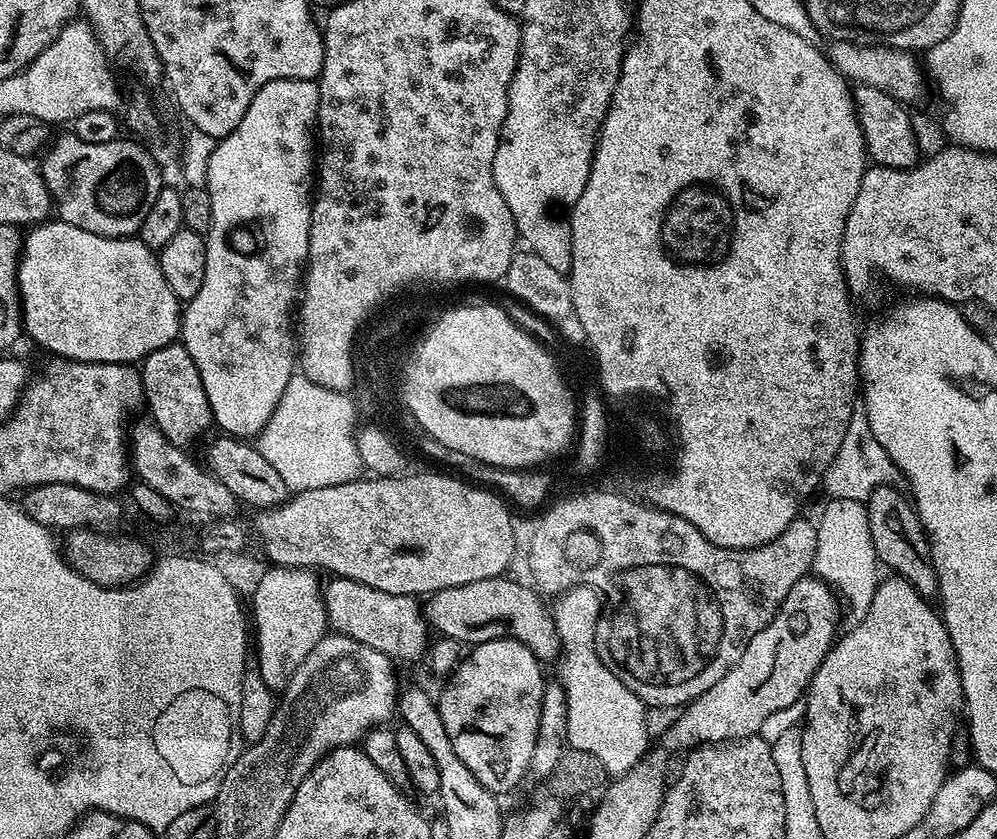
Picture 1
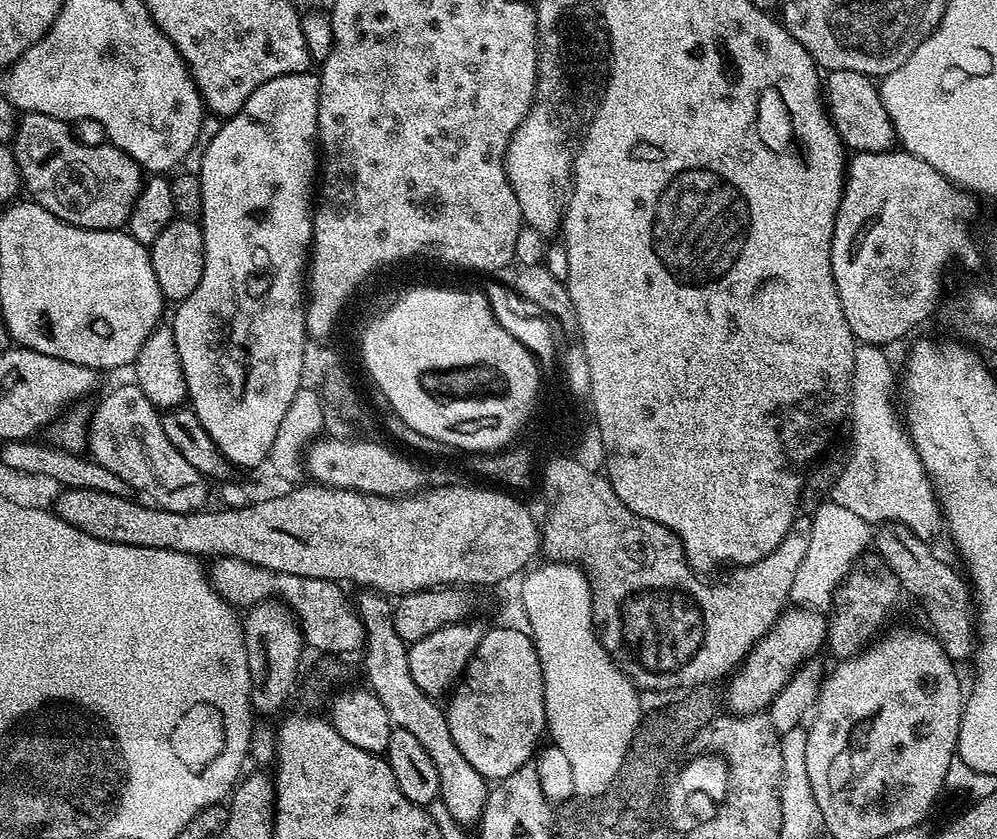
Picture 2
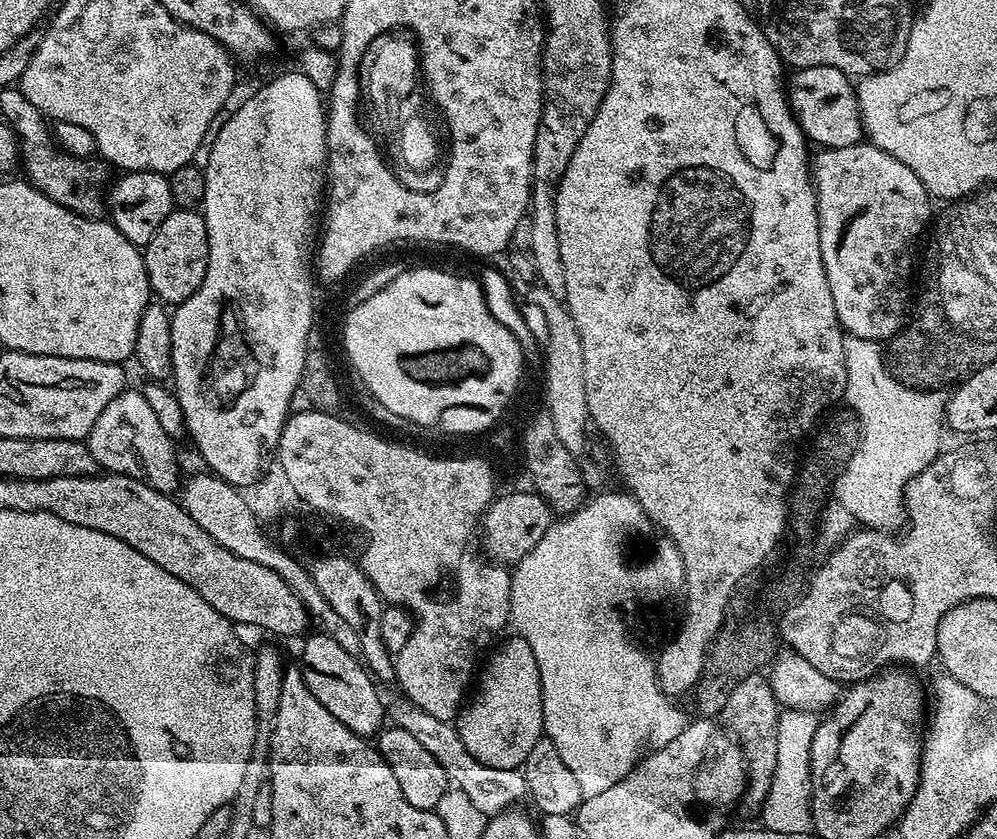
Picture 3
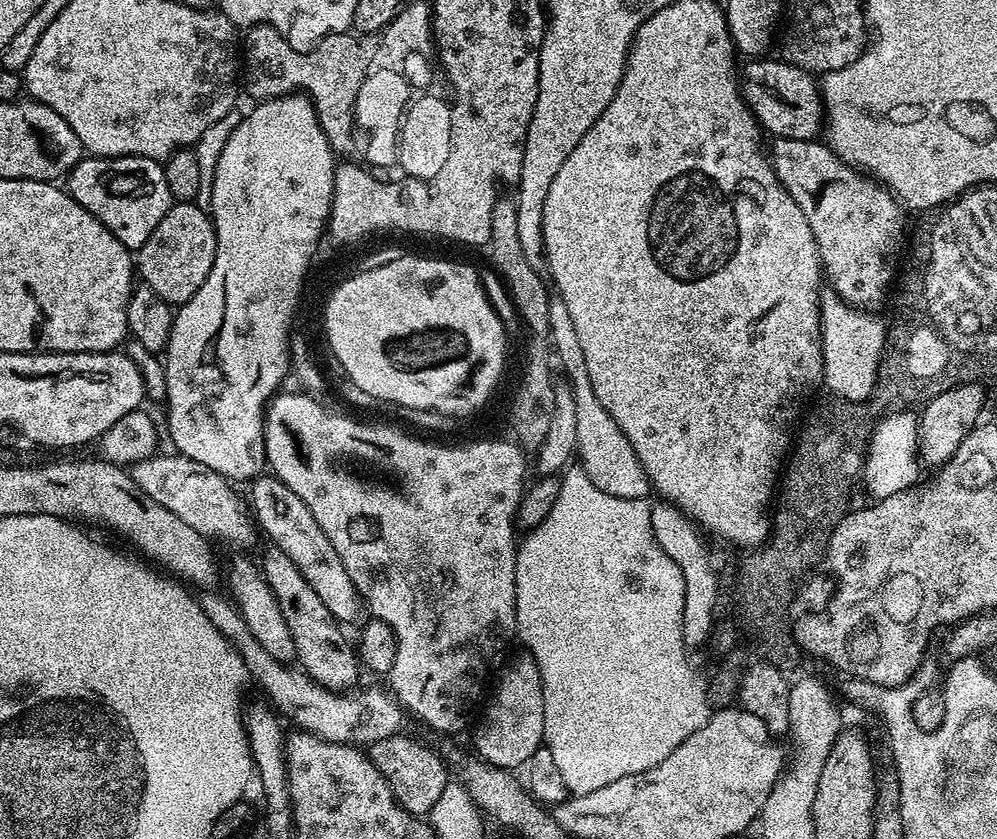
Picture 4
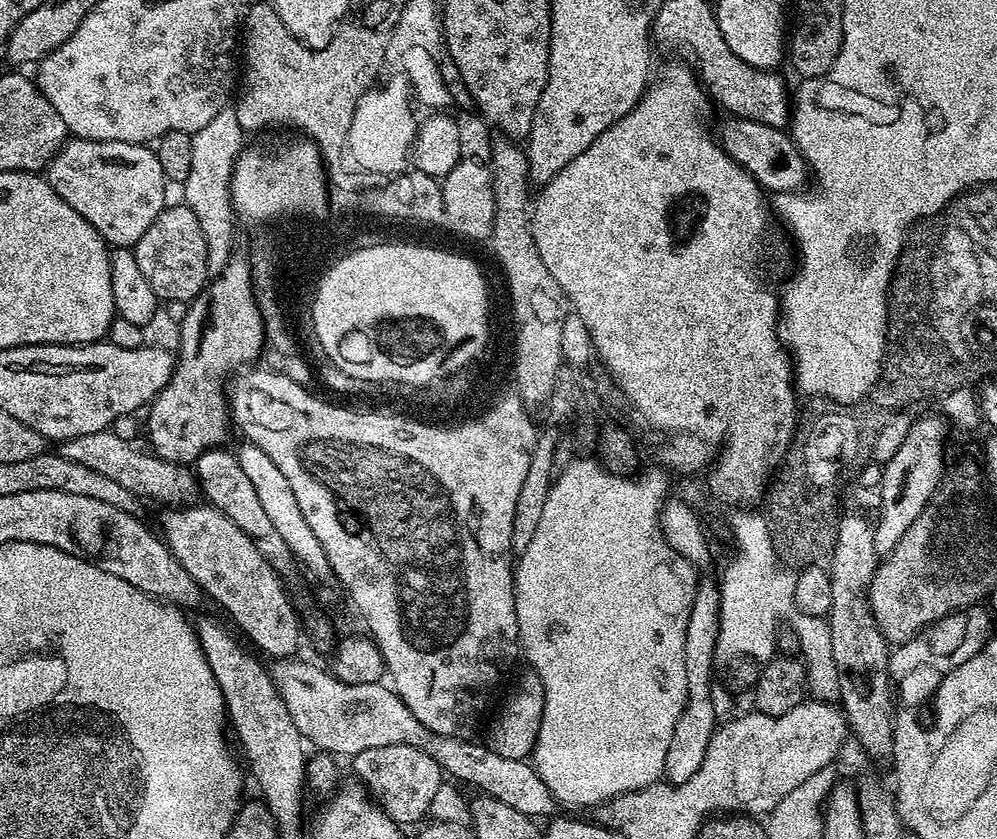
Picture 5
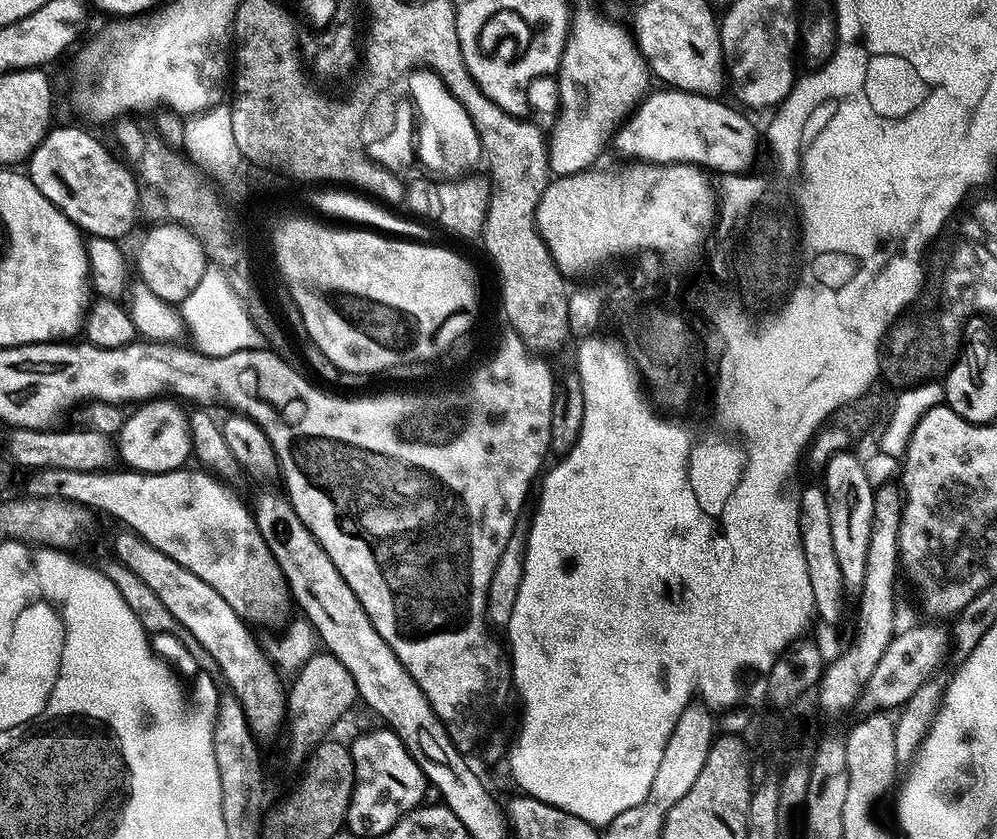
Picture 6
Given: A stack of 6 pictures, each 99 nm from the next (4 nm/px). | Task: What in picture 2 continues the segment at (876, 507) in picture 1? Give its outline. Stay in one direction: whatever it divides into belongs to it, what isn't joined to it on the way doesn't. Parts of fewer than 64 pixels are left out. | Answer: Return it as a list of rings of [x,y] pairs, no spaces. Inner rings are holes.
[[[881,524],[874,532],[875,555],[894,573],[900,582],[900,587],[920,603],[924,616],[929,620],[931,631],[940,645],[946,650],[948,657],[954,662],[961,662],[973,655],[976,642],[976,616],[974,615],[974,597],[966,583],[943,560],[936,556],[929,541],[923,540],[914,530],[901,524]]]

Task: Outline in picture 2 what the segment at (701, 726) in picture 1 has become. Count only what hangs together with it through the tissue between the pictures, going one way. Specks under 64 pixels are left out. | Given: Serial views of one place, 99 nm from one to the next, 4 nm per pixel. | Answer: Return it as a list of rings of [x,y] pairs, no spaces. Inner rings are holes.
[[[792,606],[789,607],[776,620],[768,633],[763,636],[751,652],[744,658],[744,663],[735,669],[731,677],[732,682],[726,692],[726,704],[733,713],[747,714],[750,712],[764,712],[767,704],[789,687],[790,681],[796,676],[798,669],[816,651],[825,647],[828,639],[828,620],[820,617],[815,607]]]

